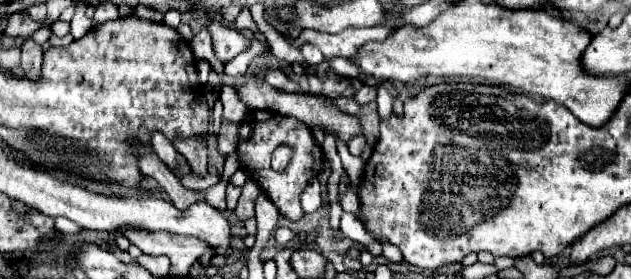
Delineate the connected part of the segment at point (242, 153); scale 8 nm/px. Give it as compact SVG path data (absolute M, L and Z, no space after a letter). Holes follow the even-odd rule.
M266 112L264 120L256 120L254 122L242 122L240 124L240 140L238 140L238 160L240 160L240 168L258 184L258 188L268 196L268 200L280 210L280 214L290 220L290 222L300 222L304 218L304 210L300 204L300 196L304 192L304 188L320 174L322 166L322 158L316 158L316 140L312 136L312 130L306 128L306 124L288 118L288 116L280 116L276 112ZM278 146L290 146L292 150L292 158L286 166L286 170L276 172L272 170L272 154Z

